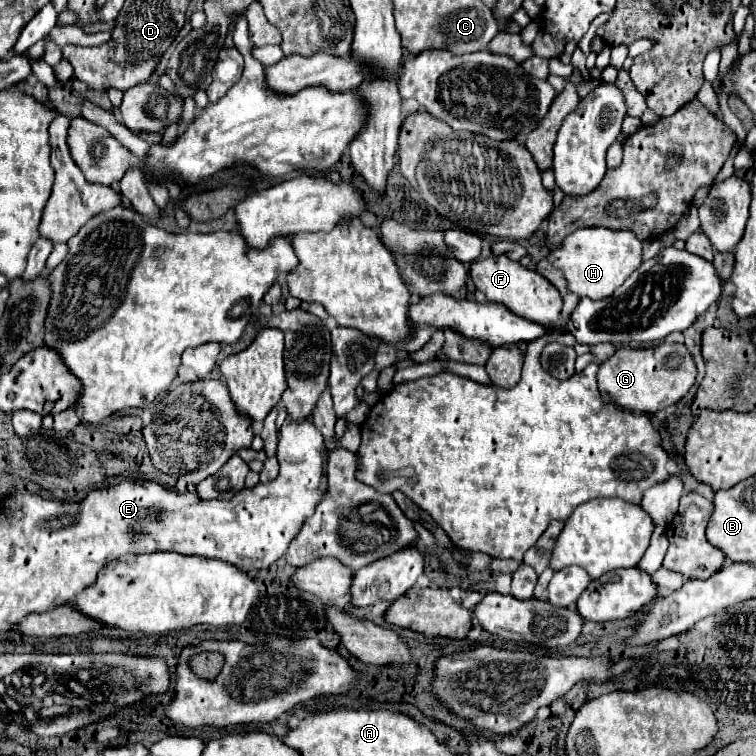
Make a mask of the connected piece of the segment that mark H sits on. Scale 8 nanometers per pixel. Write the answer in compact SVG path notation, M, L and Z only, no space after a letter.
M580 227L568 235L560 247L554 247L548 261L558 267L566 281L568 291L580 299L606 299L610 297L634 269L642 263L642 243L630 231L614 231L606 227Z

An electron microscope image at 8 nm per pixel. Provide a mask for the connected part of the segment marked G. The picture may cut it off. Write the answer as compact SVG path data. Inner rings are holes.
M660 343L644 349L622 347L600 365L598 385L606 399L616 401L620 407L640 413L656 413L678 403L696 383L696 373L696 363L684 343Z

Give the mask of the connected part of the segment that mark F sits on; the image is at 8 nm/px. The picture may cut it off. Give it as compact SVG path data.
M490 255L486 259L478 259L476 263L470 265L470 277L476 289L482 291L488 301L500 303L510 311L514 311L516 315L534 319L534 323L542 323L544 327L554 327L554 323L562 313L564 301L560 291L552 283L548 283L548 279L538 275L538 271L522 267L520 263L508 259L506 255L500 255L500 257Z

